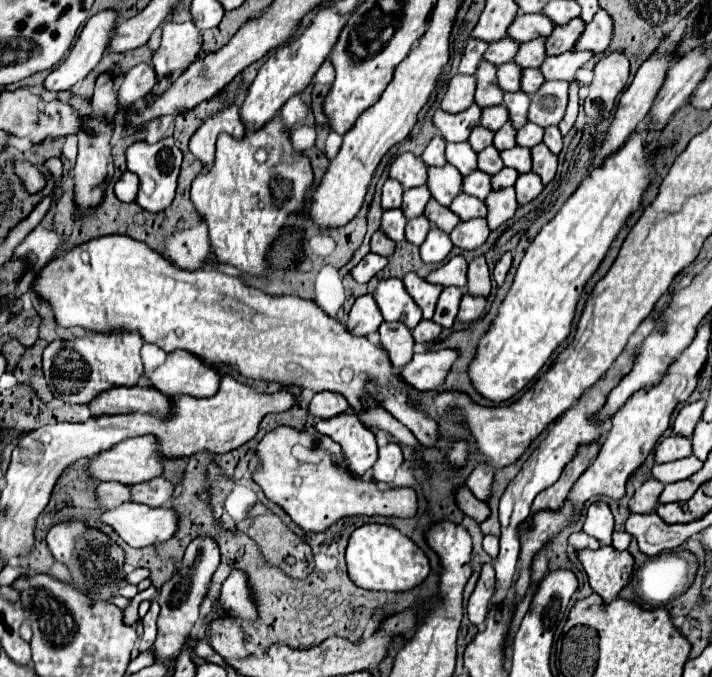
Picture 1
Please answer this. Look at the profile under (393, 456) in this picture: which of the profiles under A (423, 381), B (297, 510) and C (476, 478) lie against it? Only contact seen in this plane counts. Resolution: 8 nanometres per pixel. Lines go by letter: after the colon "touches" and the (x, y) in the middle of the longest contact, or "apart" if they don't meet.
A: apart
B: touches (380, 483)
C: apart

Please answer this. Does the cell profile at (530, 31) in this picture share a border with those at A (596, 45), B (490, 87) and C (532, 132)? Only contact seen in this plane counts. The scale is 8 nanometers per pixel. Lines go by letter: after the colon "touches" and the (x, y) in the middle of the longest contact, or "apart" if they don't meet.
A: apart
B: apart
C: apart

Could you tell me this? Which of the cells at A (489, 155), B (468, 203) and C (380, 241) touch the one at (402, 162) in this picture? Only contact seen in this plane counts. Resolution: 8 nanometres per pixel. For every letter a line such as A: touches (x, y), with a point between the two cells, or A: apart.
A: apart
B: apart
C: apart

